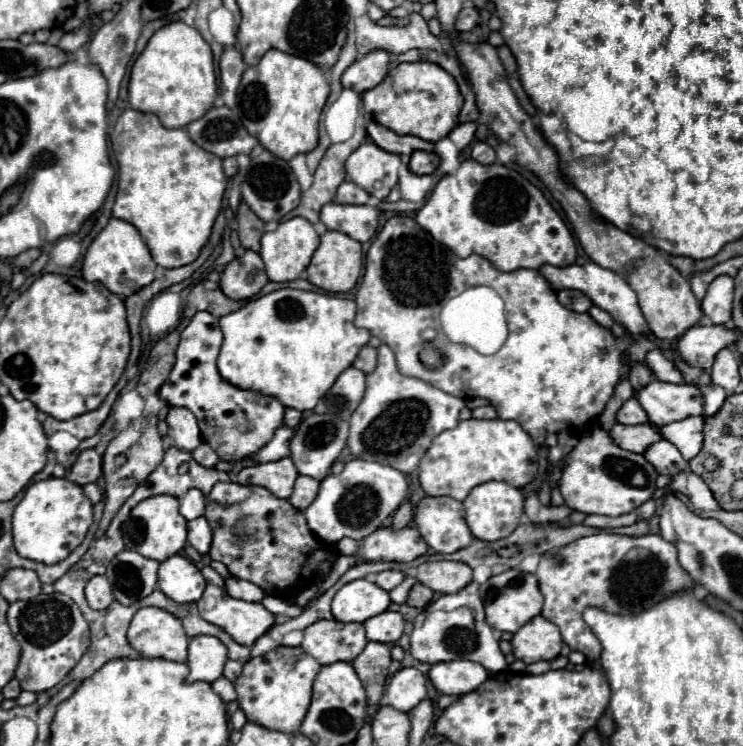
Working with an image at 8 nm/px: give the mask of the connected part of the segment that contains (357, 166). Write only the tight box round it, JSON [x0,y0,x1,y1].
[346,142,400,200]

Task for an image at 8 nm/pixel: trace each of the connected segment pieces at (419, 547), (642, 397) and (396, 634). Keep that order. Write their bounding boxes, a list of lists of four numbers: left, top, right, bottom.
[[356,528,428,562],[636,380,704,426],[364,610,404,642]]

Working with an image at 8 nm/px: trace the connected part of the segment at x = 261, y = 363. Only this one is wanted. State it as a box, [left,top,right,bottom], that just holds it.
[218,288,370,412]

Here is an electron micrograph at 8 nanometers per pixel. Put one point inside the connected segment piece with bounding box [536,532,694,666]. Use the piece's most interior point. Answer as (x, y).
(626, 575)

